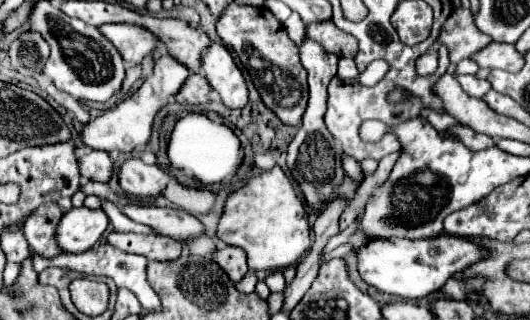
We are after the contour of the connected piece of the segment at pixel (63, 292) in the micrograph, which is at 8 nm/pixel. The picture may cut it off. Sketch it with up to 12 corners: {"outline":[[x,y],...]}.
{"outline":[[49,267],[39,273],[43,285],[59,289],[61,301],[71,303],[65,269]]}

